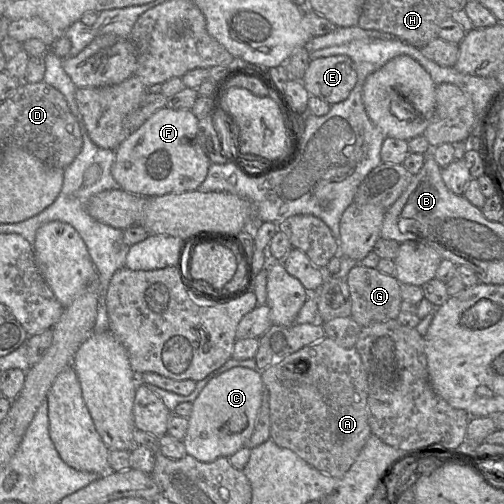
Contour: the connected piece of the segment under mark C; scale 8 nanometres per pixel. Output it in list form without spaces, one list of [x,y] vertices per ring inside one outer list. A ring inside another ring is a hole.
[[[233,367],[212,378],[192,403],[193,408],[188,418],[188,428],[182,440],[186,453],[201,462],[213,462],[220,457],[229,458],[246,443],[253,434],[259,410],[262,404],[264,384],[261,372],[246,367]]]

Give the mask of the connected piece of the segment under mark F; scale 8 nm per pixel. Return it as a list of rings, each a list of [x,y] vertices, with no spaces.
[[[160,108],[115,149],[111,173],[119,188],[144,197],[194,191],[206,179],[211,161],[198,143],[199,119],[191,109]]]

